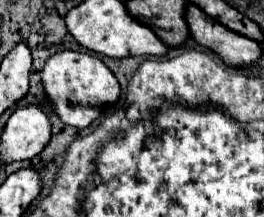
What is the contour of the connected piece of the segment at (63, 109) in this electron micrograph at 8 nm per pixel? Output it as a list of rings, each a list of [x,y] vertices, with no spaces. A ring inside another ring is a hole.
[[[62,51],[52,55],[42,69],[42,81],[60,119],[76,129],[86,129],[102,115],[102,107],[114,105],[120,97],[120,83],[114,73],[98,57],[80,51]]]

